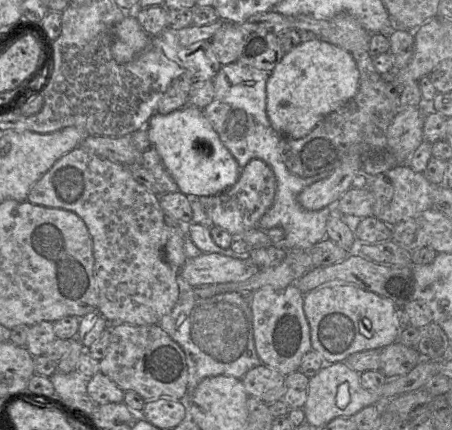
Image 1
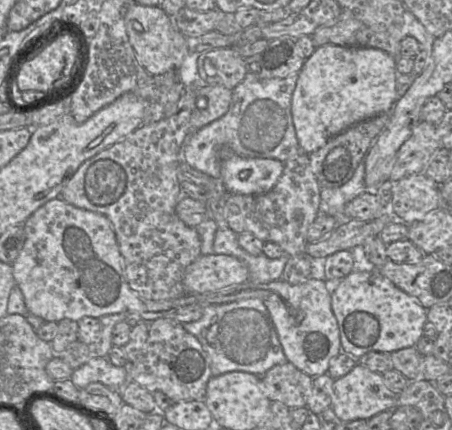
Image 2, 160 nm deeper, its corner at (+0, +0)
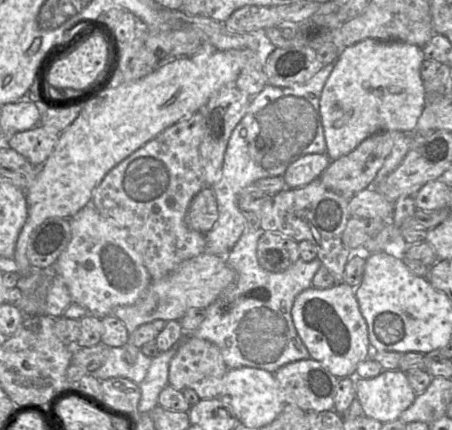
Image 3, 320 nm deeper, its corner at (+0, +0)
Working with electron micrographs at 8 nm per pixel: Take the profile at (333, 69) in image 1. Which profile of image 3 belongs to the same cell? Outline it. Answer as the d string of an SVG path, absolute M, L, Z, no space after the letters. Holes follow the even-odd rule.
M365 39L341 50L319 101L325 154L331 161L349 154L366 138L380 131L409 134L416 130L427 105L420 75L424 60L421 47L401 41Z

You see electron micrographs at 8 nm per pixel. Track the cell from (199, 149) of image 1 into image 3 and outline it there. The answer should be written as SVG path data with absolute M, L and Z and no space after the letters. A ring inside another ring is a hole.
M308 154L291 163L283 173L282 177L286 189L296 189L319 179L331 159L325 154Z

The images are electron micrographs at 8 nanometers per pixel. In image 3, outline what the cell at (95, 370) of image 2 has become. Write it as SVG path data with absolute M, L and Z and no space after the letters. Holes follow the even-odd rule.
M131 343L126 344L122 347L110 348L108 356L104 364L96 371L88 374L92 374L99 380L106 380L108 378L123 377L133 382L140 384L147 375L149 367L151 365L152 358L144 355L140 348L132 345Z

